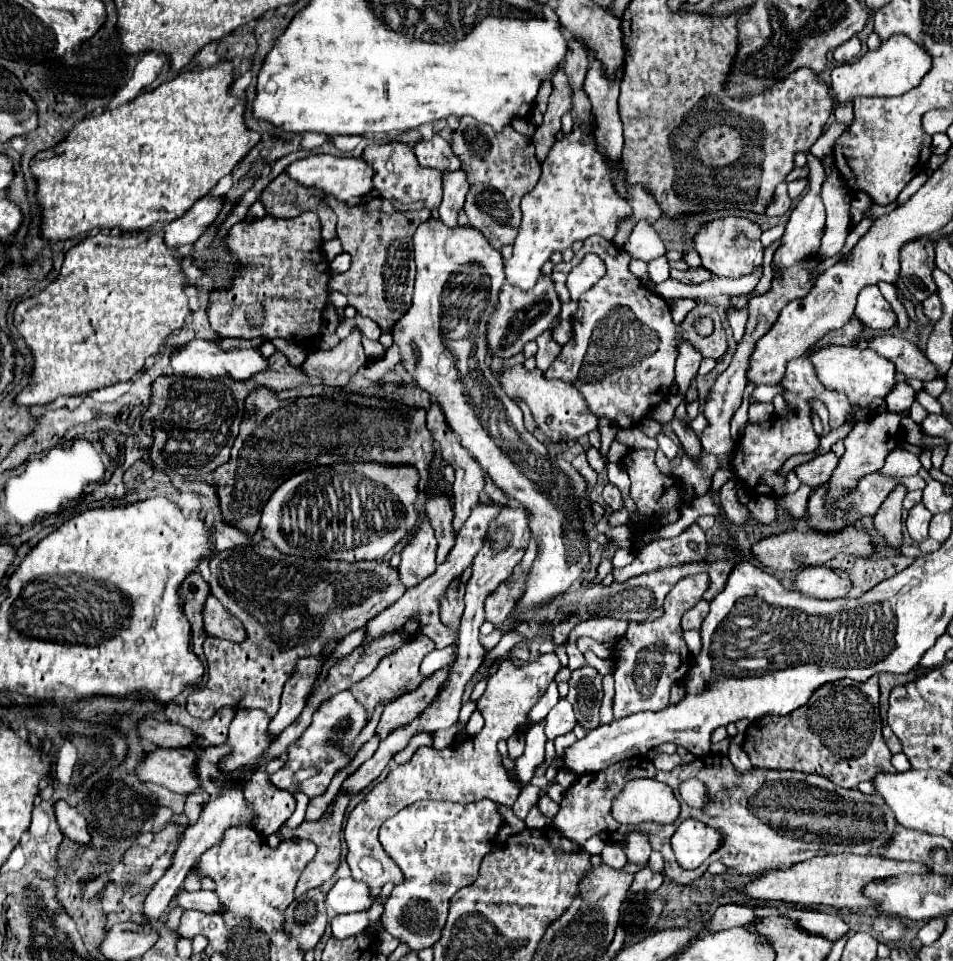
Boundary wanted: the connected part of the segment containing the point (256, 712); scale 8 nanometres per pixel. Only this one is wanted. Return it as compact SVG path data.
M238 709L228 733L228 745L232 745L232 755L222 759L220 767L224 771L236 771L242 765L262 757L262 753L272 743L268 723L270 717L262 709Z

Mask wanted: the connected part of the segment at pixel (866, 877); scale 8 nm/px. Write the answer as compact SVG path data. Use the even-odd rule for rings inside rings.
M838 853L838 855L824 855L814 857L802 863L796 863L790 869L780 869L774 873L764 873L756 881L744 887L744 893L756 899L782 899L802 905L830 905L836 909L844 907L874 907L874 901L864 895L864 887L870 881L876 879L888 879L896 875L928 875L932 869L924 863L906 863L906 861L894 861L880 855L850 855L850 853Z

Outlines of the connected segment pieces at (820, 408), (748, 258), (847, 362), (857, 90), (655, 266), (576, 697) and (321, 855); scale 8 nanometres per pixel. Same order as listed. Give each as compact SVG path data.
M814 399L814 401L812 401L811 403L812 405L812 409L813 412L816 413L819 418L821 419L821 422L823 424L823 433L822 436L825 436L829 433L829 431L831 430L830 426L829 426L829 413L827 410L827 407L824 405L824 403L822 403L821 401Z
M724 217L708 223L700 229L700 233L694 239L694 247L702 259L704 269L708 269L716 277L742 277L754 273L754 269L762 267L762 243L760 243L760 227L748 219L742 217Z
M832 347L832 349L822 349L810 357L814 361L818 379L834 391L842 391L850 397L850 401L858 401L858 409L866 409L866 405L876 399L876 397L886 397L892 387L896 385L896 369L894 363L884 359L872 349L850 349L850 347Z
M892 35L890 39L882 41L876 51L868 51L858 61L836 67L836 71L832 71L832 89L836 91L838 101L848 101L856 97L904 95L920 85L930 67L932 67L930 53L922 45L914 43L906 35Z
M664 255L658 257L658 259L648 261L648 275L650 275L650 281L654 281L654 283L666 281L666 279L668 279L668 271L670 271L670 267L668 267L668 259L666 259Z
M594 667L576 669L570 677L570 693L566 699L574 707L578 723L590 731L600 725L598 709L602 703L602 675Z
M340 791L338 797L334 799L332 815L328 815L326 819L320 819L320 821L302 821L296 829L282 827L282 829L278 831L278 837L280 837L280 839L302 837L302 839L310 839L310 841L314 841L314 843L318 845L318 853L316 853L316 857L304 867L304 871L302 871L298 883L296 883L296 889L294 889L294 895L296 895L296 897L302 895L302 893L306 893L306 891L312 889L312 887L322 885L324 881L328 881L328 879L336 873L336 869L338 869L338 865L340 865L340 833L342 833L342 819L344 819L344 813L346 813L346 807L348 807L350 799L352 799L352 797L350 797L348 793Z

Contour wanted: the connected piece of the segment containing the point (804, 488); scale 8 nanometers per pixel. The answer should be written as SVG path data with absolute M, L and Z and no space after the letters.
M800 485L800 489L796 493L786 495L786 509L792 511L796 519L806 515L806 501L810 497L810 491L812 491L810 485Z

